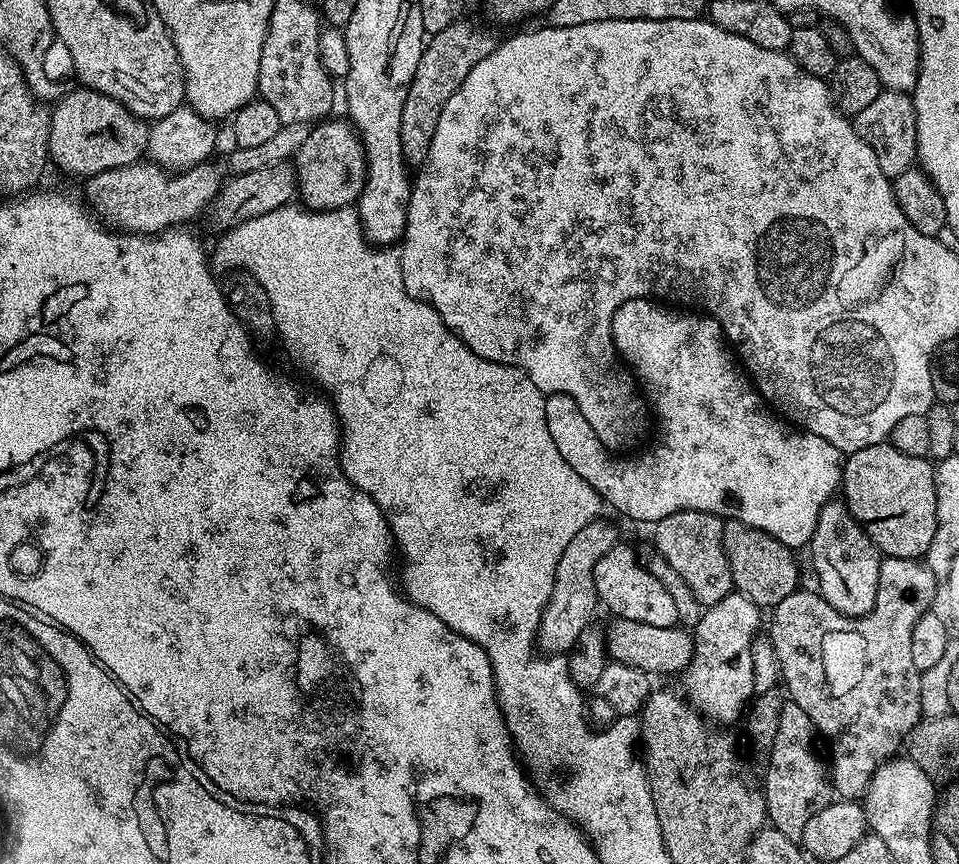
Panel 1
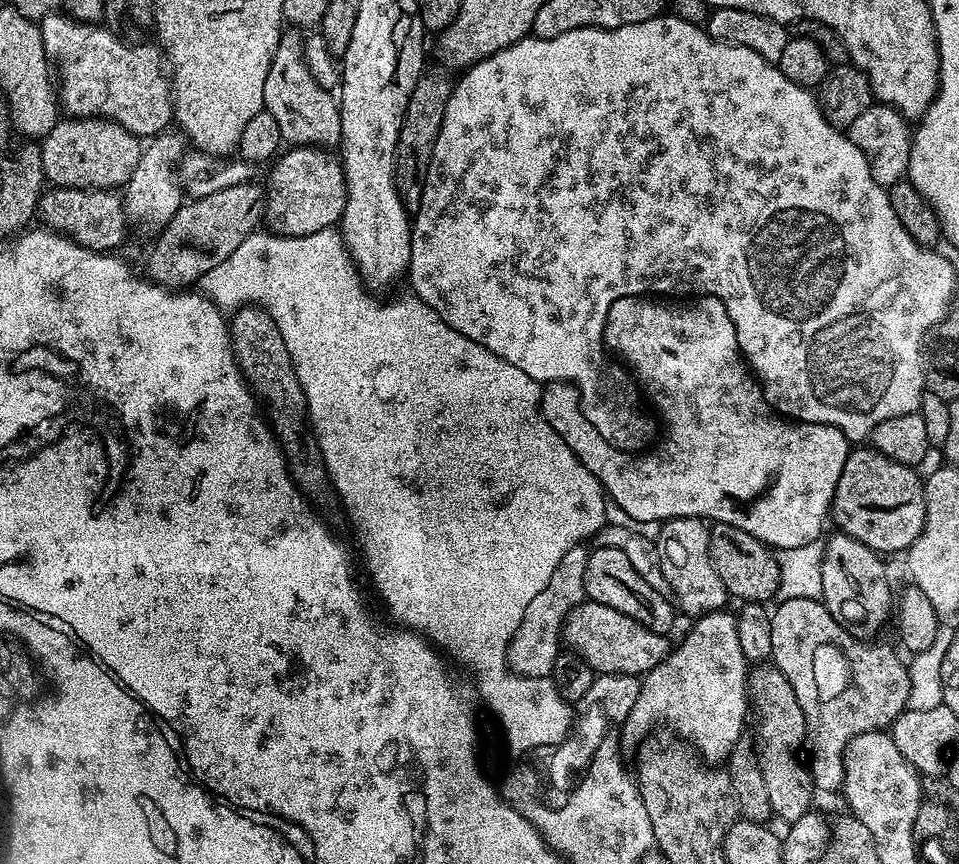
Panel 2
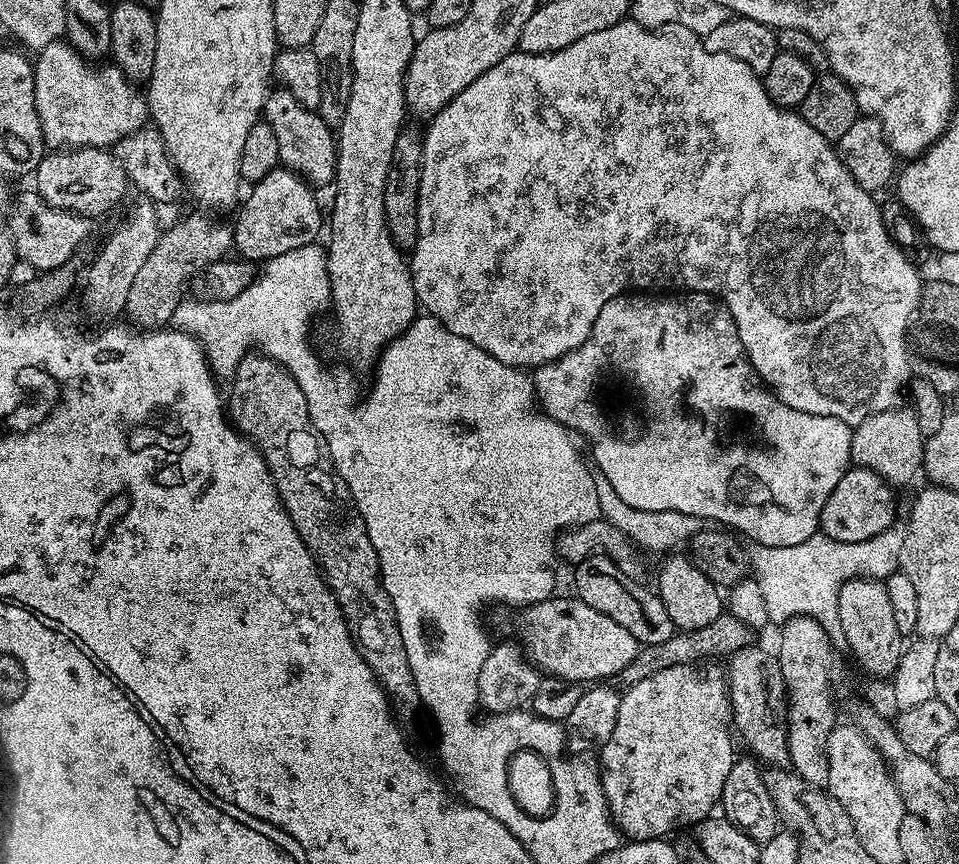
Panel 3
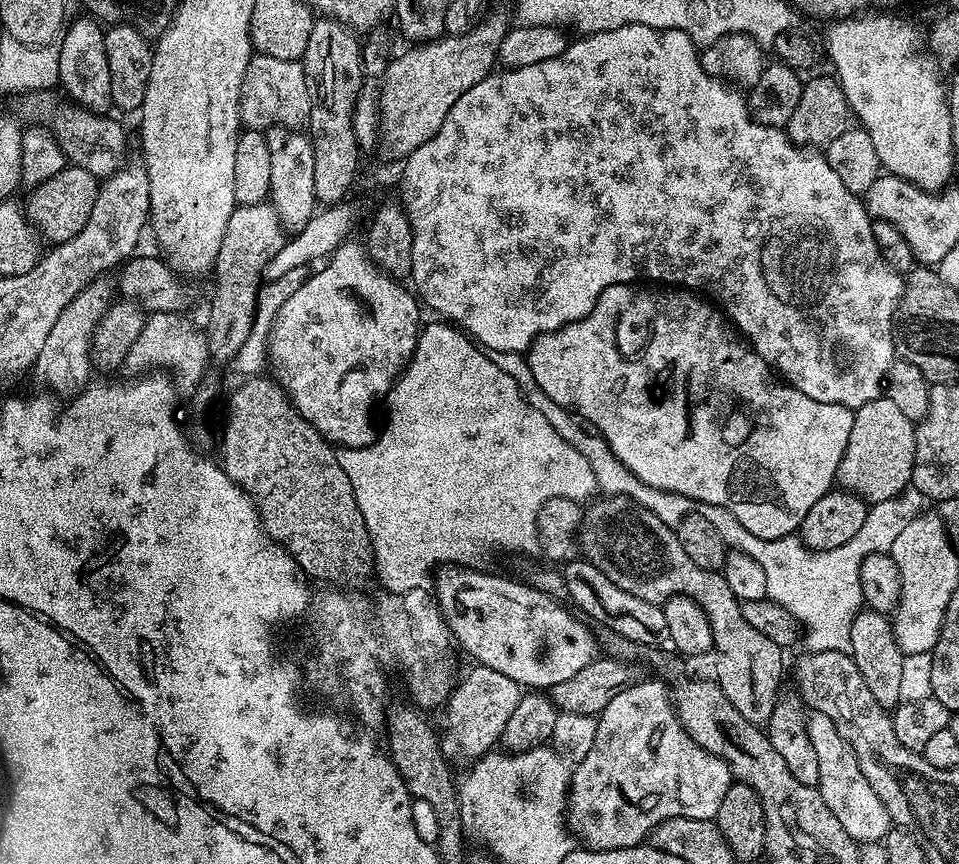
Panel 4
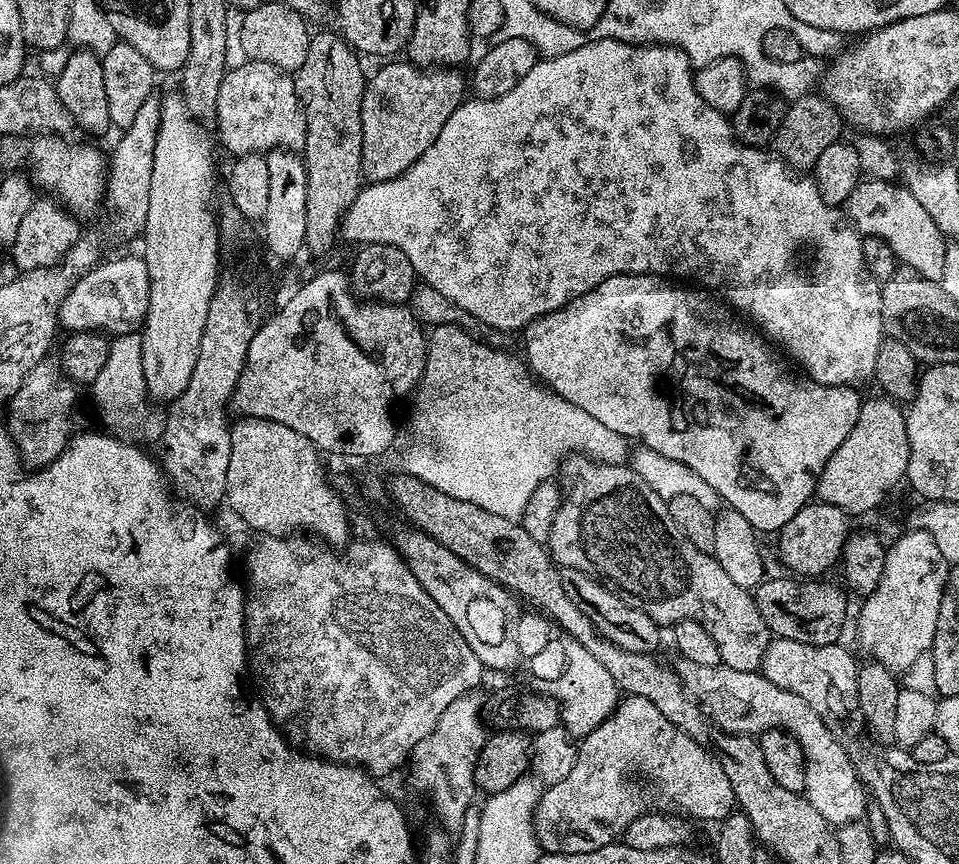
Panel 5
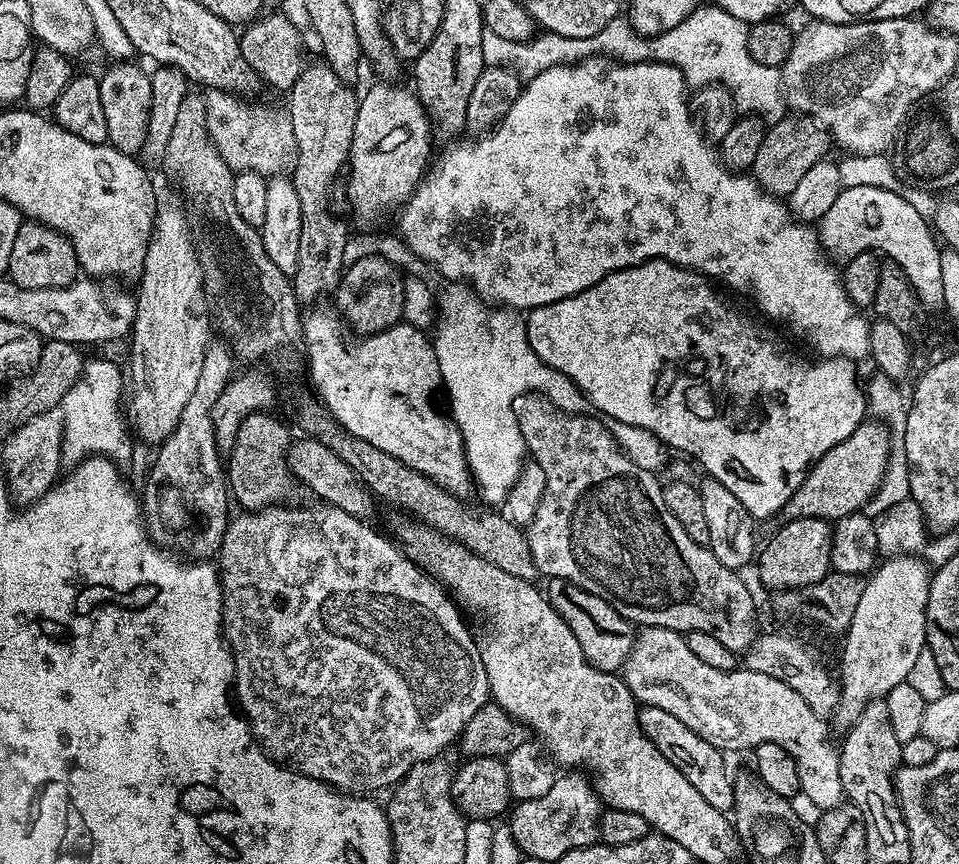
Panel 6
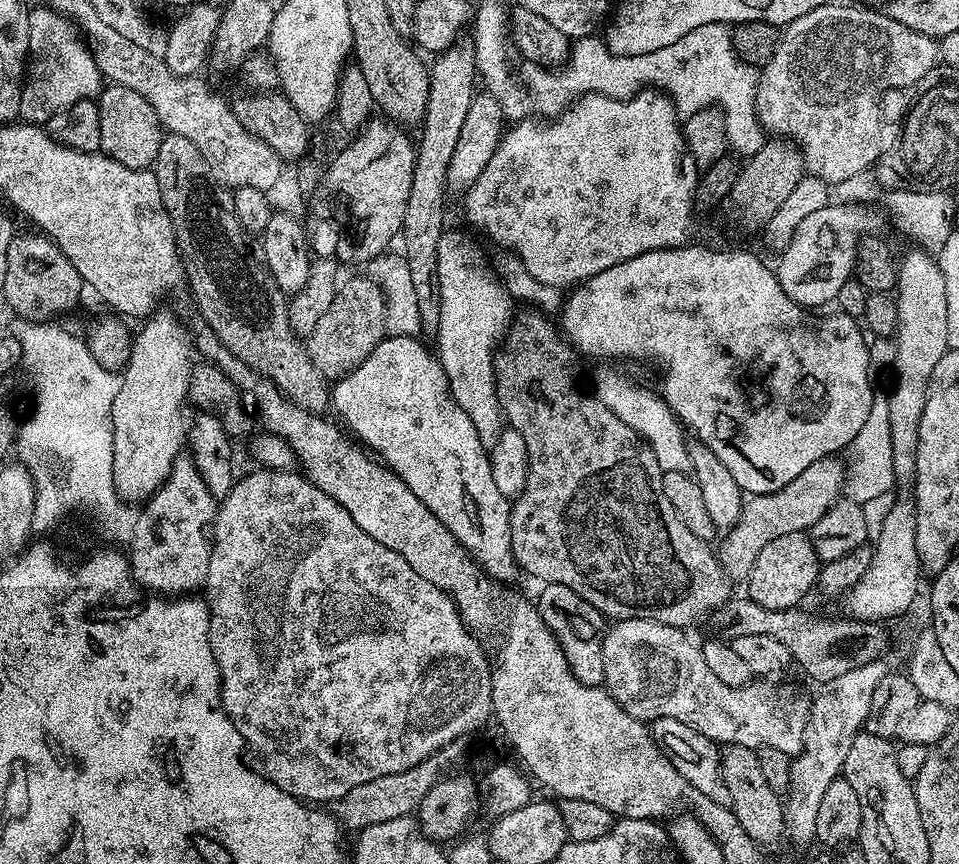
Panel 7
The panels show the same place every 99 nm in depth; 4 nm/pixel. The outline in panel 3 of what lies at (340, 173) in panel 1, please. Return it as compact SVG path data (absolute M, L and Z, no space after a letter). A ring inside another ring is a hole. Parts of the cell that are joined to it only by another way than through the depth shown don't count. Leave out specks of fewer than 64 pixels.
M278 166L266 174L266 178L255 181L252 188L243 197L239 205L240 213L234 219L232 230L232 242L235 251L245 261L263 262L274 258L278 254L286 254L295 248L301 248L307 244L317 243L316 235L320 227L325 227L326 216L320 213L320 204L312 193L313 185L297 172L289 168Z

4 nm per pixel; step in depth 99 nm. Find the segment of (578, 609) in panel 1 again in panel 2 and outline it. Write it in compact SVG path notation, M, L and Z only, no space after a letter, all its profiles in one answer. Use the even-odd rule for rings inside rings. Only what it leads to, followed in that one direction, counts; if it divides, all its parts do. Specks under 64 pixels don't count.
M576 544L562 562L550 574L550 582L546 582L546 590L531 600L526 606L526 614L522 614L522 622L514 634L508 647L508 666L515 675L526 678L551 677L556 659L562 655L562 633L572 609L584 603L586 597L586 562L589 549L584 544Z

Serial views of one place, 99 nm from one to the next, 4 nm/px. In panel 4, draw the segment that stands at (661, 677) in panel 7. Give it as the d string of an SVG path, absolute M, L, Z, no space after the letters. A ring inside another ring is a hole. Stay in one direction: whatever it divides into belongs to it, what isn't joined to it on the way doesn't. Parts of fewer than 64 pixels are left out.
M821 712L809 715L808 733L814 742L814 754L818 757L820 793L826 806L830 806L834 818L842 822L842 830L846 830L846 834L850 834L850 838L860 844L883 841L894 825L882 798L878 798L878 794L874 794L874 786L866 782L866 774L862 774L862 766L858 766L854 750L844 741L842 734L838 734L834 722Z

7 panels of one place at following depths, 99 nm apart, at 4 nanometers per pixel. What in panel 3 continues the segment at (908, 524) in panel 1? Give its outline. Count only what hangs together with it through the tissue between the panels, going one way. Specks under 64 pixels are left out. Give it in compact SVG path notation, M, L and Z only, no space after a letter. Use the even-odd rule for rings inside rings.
M859 466L849 467L844 476L834 486L826 506L822 506L819 531L837 542L858 543L873 538L894 524L896 516L896 496L893 485L883 480L874 470Z

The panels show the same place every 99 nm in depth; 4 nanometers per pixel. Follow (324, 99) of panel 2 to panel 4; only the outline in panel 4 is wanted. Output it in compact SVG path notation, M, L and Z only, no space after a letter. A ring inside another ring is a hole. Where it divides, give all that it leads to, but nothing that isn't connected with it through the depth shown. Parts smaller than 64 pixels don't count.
M274 127L267 129L268 145L270 146L270 203L276 208L278 218L284 223L285 229L299 230L310 222L310 218L318 211L318 201L314 190L314 146L312 137L307 131L295 128Z

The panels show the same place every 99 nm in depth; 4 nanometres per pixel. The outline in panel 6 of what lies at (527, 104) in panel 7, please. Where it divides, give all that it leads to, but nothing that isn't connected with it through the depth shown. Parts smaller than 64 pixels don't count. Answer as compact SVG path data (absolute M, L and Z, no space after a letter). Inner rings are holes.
M710 2L694 9L682 22L678 22L678 26L657 36L639 36L627 19L617 18L588 38L566 38L544 30L522 44L495 38L485 38L482 42L485 65L511 66L524 78L537 76L542 74L542 70L550 70L559 64L575 64L577 60L586 60L590 56L611 58L625 64L660 61L674 65L683 74L685 83L694 90L703 85L723 84L732 92L737 113L761 114L768 126L777 124L786 115L781 69L763 68L754 62L748 49L748 28L734 18L734 14L716 8Z

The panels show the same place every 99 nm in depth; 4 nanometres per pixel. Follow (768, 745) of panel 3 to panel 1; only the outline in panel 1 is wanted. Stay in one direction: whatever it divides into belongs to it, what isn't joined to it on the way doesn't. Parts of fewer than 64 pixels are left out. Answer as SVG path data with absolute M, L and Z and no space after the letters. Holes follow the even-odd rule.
M785 702L781 706L781 720L778 722L777 736L766 761L768 773L764 776L762 791L768 803L768 820L771 827L782 830L786 838L799 841L804 835L804 827L815 812L825 807L830 796L830 772L816 753L818 733L813 728L806 710L797 704Z

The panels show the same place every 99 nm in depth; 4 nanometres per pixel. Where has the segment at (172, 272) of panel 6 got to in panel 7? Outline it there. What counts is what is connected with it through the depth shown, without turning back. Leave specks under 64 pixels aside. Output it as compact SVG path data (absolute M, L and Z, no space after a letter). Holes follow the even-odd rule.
M157 310L151 313L150 318L145 319L143 321L144 329L141 332L137 331L134 336L133 348L132 348L132 357L128 359L128 363L124 365L122 369L122 375L120 376L120 389L118 390L118 394L114 398L114 402L112 403L112 425L114 426L114 486L116 487L116 494L120 497L121 501L124 502L136 502L132 500L137 500L137 502L143 502L148 499L152 493L157 492L159 488L162 486L162 482L166 482L166 478L170 474L170 470L174 462L176 461L177 456L181 455L182 449L186 444L186 416L184 420L184 404L186 408L186 401L188 400L188 387L190 386L190 378L192 377L192 365L194 363L194 340L191 335L187 336L184 333L184 324L180 320L176 320L176 316L172 312L163 312L163 310Z

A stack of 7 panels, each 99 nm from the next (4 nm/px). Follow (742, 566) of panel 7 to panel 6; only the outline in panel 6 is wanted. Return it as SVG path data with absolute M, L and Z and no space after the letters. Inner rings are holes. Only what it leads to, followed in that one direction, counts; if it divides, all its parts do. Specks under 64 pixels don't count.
M875 418L865 419L858 430L854 430L854 434L846 438L846 442L838 442L834 450L822 454L819 462L813 464L802 486L798 486L785 506L783 515L789 520L796 520L801 516L835 522L861 511L868 499L880 488L886 474L889 454L890 438L887 428Z

